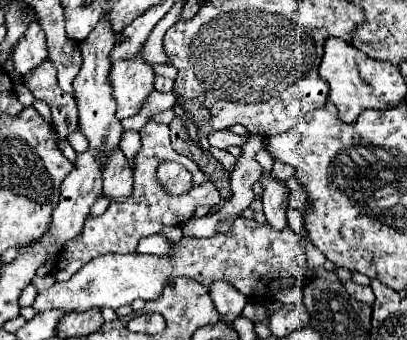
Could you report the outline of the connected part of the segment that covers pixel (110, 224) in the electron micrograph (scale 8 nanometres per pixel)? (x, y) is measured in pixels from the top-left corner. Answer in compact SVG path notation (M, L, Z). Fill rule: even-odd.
M154 121L146 123L140 129L140 137L142 137L142 149L134 157L132 195L126 197L122 203L110 203L110 207L98 217L88 215L82 233L70 239L60 251L60 255L56 257L56 265L54 265L56 281L68 281L80 267L84 267L90 259L98 255L134 253L142 237L160 233L164 227L170 227L170 225L184 225L188 219L192 219L196 207L202 207L202 205L216 207L220 203L218 189L204 177L204 173L196 167L196 163L188 157L178 155L172 149L170 129L166 123L154 123ZM164 161L176 161L192 173L192 187L186 195L170 195L168 191L162 191L162 185L158 183L158 177L156 177L156 169L158 169L158 163L164 163Z

